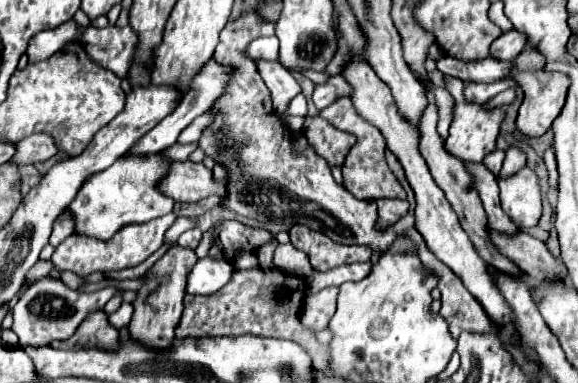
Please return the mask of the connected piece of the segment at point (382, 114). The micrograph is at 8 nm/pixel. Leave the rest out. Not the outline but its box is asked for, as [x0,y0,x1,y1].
[341,58,513,326]

